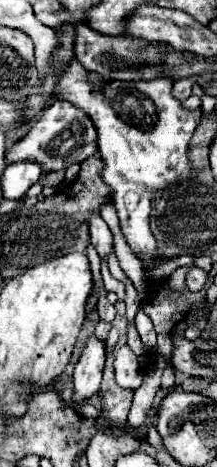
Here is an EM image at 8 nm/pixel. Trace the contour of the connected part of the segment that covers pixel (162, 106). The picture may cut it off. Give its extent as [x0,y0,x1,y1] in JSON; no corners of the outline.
[55,59,201,259]

